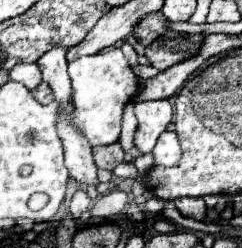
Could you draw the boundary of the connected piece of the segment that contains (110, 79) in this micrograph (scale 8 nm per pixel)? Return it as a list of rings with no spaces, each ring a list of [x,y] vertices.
[[[110,47],[96,55],[80,57],[68,65],[68,75],[72,79],[72,123],[80,129],[80,133],[90,141],[92,147],[116,143],[120,137],[124,105],[140,89],[140,81],[128,65],[122,49]]]

